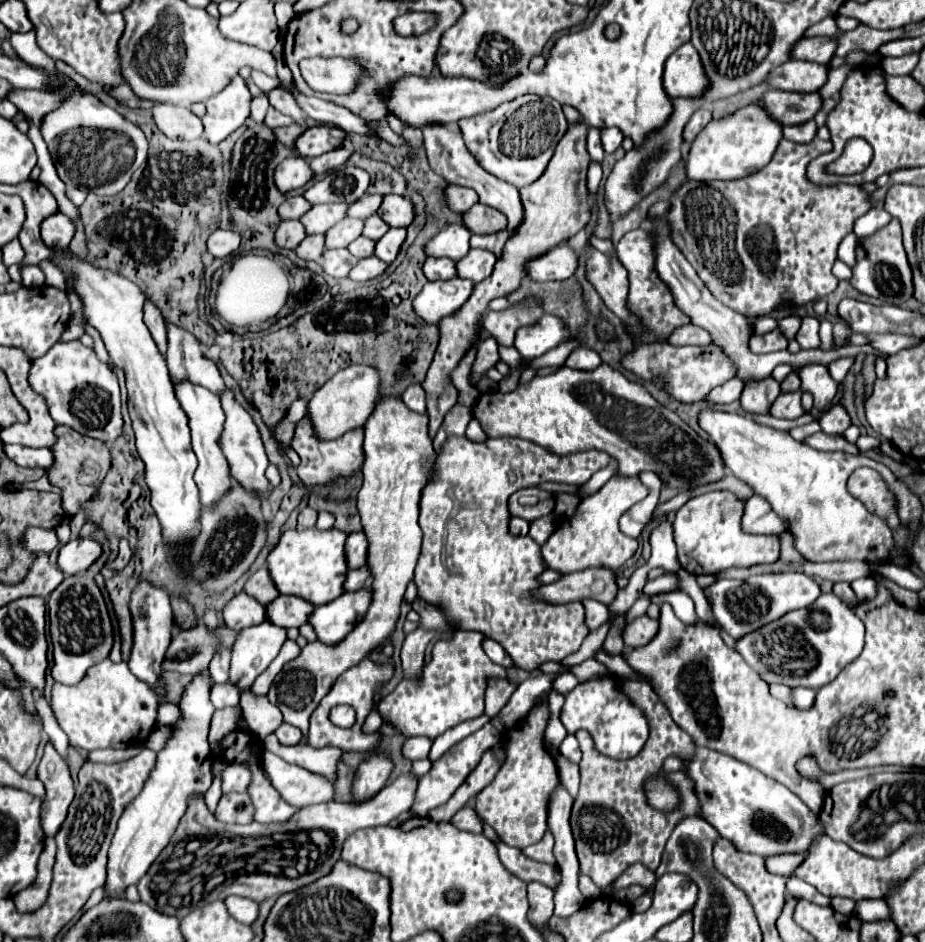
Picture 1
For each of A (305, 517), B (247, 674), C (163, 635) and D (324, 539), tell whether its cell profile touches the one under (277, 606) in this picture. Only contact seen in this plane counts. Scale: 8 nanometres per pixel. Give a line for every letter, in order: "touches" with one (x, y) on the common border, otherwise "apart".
A: apart
B: touches (275, 624)
C: apart
D: touches (299, 596)

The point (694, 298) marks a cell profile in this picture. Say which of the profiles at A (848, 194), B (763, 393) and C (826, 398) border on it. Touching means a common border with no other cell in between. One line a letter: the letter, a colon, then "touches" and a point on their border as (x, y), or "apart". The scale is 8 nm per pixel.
A: touches (698, 275)
B: touches (758, 380)
C: touches (813, 362)

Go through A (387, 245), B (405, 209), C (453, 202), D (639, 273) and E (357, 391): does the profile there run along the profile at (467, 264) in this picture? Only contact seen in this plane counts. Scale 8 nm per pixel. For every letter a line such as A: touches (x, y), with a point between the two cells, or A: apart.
A: apart
B: apart
C: apart
D: apart
E: apart

